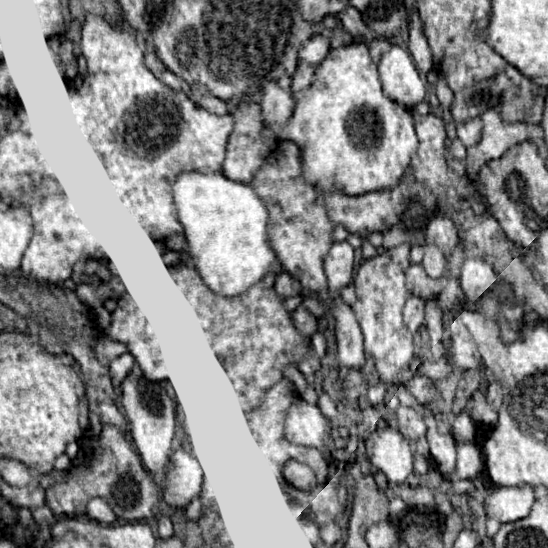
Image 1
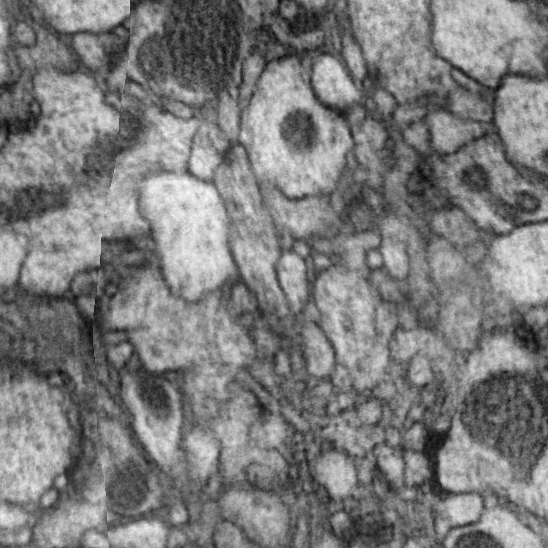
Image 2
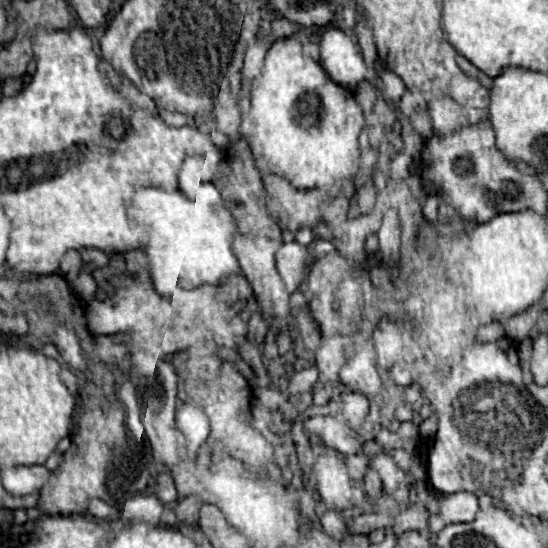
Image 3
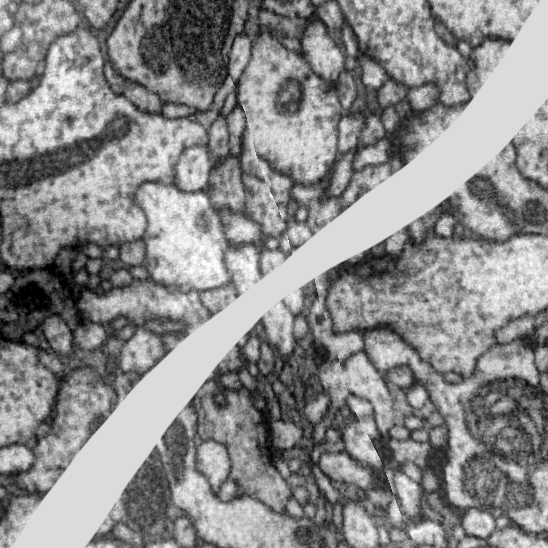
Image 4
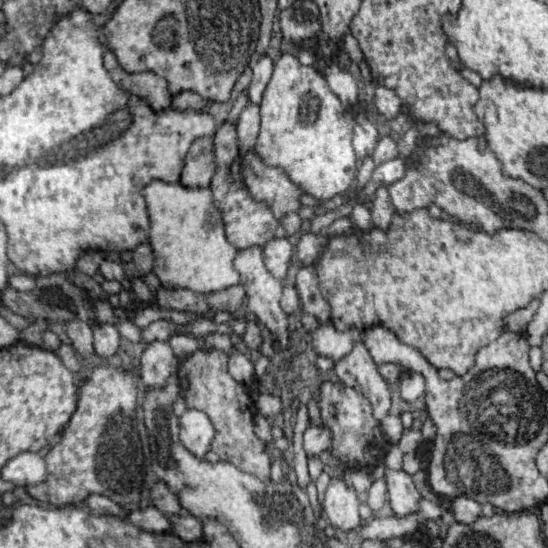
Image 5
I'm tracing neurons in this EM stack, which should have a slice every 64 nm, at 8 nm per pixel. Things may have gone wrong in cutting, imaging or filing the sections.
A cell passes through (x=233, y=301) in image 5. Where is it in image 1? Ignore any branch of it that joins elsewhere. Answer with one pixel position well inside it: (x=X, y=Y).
(x=287, y=286)

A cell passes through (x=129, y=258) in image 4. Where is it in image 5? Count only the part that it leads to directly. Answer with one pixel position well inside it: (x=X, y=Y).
(x=143, y=257)

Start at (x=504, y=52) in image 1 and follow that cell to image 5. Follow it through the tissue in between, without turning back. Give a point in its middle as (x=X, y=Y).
(x=495, y=31)

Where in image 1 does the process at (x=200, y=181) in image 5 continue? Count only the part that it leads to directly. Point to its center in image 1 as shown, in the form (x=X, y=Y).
(x=246, y=150)

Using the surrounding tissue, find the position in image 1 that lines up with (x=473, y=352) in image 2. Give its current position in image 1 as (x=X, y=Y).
(x=515, y=343)

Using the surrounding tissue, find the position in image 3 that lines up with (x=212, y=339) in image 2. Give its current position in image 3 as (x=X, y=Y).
(x=208, y=322)

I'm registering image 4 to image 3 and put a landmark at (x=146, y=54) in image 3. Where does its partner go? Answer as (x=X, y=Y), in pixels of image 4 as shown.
(x=153, y=48)

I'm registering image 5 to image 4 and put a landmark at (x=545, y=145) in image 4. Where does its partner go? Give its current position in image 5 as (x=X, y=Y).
(x=521, y=138)

